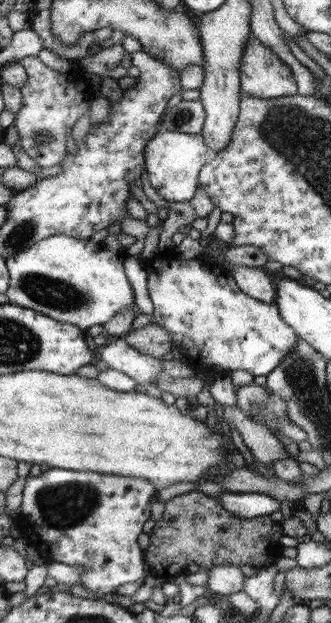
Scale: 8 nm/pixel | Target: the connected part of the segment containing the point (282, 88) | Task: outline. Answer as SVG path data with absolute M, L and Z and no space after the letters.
M253 36L243 53L239 71L242 92L254 98L280 98L297 94L297 83L291 67Z

